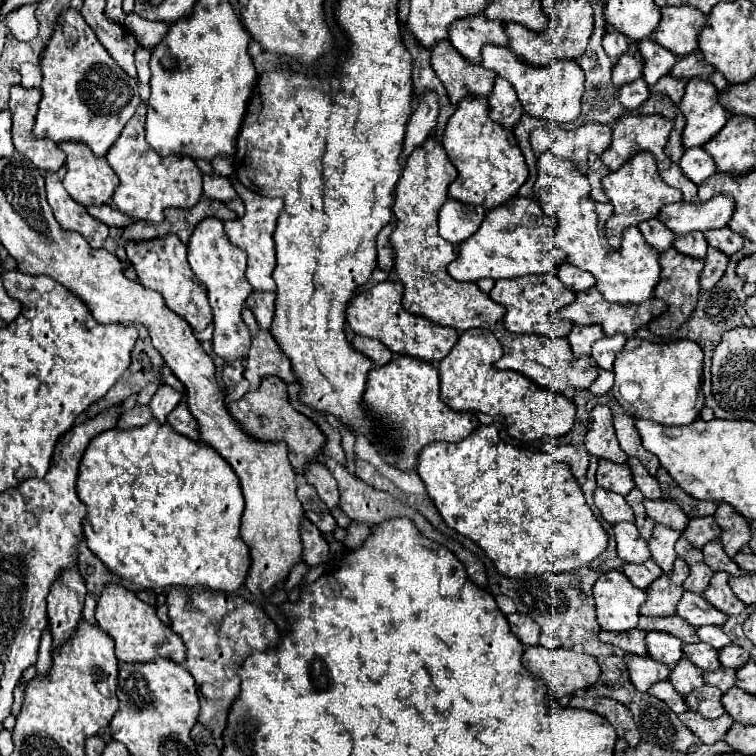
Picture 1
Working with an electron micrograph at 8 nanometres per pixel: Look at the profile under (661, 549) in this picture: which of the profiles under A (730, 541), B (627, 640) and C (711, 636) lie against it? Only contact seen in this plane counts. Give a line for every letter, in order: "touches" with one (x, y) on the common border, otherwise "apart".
A: apart
B: apart
C: apart

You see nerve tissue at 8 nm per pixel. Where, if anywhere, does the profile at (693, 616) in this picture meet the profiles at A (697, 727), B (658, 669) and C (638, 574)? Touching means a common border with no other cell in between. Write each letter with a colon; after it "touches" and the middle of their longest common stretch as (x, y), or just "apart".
A: apart
B: apart
C: apart

